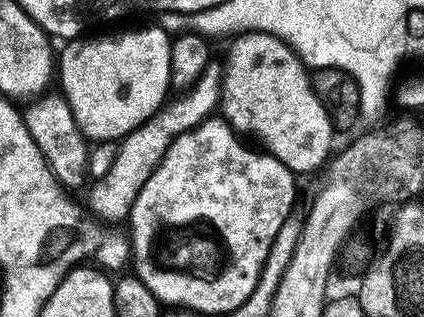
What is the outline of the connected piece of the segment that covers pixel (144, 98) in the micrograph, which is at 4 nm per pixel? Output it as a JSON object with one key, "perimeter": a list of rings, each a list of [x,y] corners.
{"perimeter":[[[158,26],[131,28],[128,32],[115,32],[112,36],[89,36],[68,40],[62,45],[63,53],[59,52],[57,56],[57,84],[59,80],[58,87],[72,108],[73,118],[83,137],[91,142],[119,142],[159,111],[168,99],[172,37]]]}

